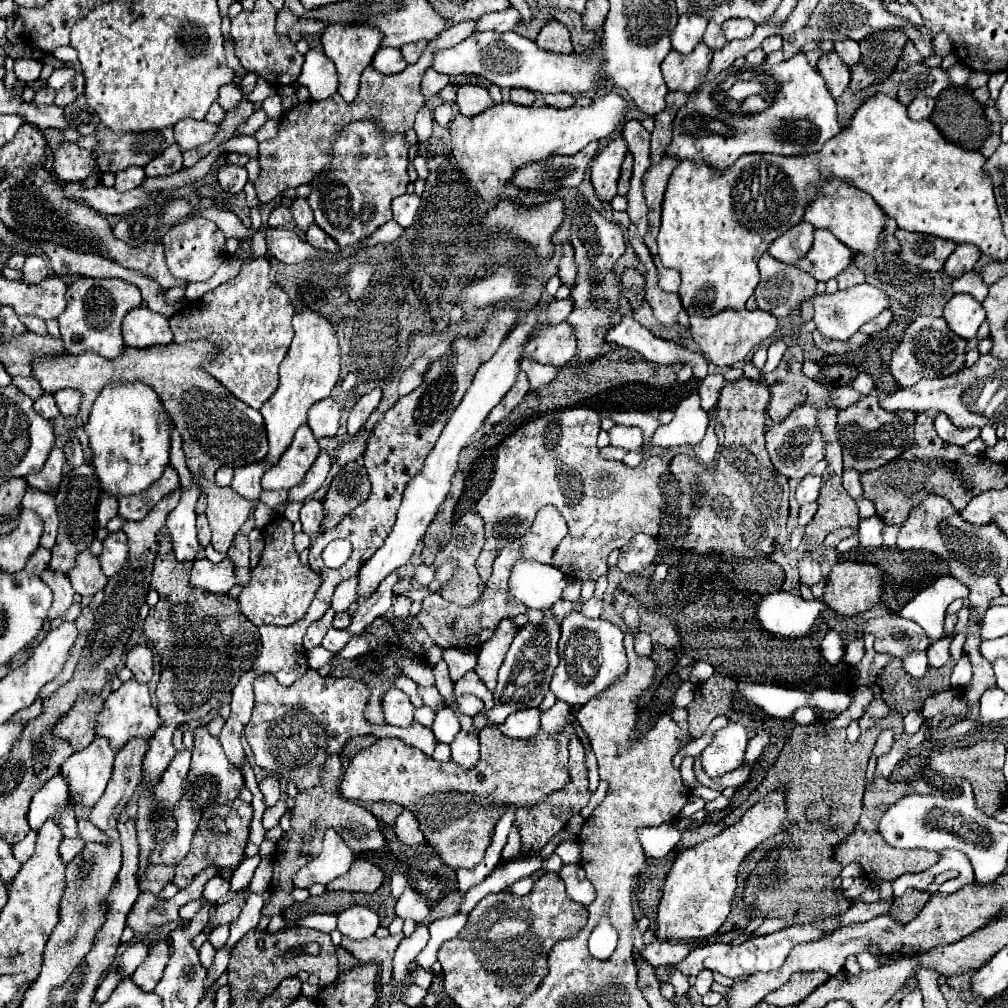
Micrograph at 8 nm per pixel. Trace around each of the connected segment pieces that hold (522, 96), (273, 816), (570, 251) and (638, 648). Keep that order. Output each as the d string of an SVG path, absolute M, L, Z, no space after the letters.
M510 89L510 101L518 103L518 105L532 105L536 99L534 91L528 89Z
M278 801L274 807L268 807L268 809L264 811L264 819L262 819L264 829L268 831L268 829L276 827L278 821L280 821L280 817L282 817L284 813L286 813L286 803L284 803L284 801Z
M562 243L562 255L560 255L560 279L562 283L566 283L570 287L570 291L574 289L576 283L576 275L578 275L578 265L574 261L574 247L570 243Z
M638 632L634 636L634 649L638 655L649 656L652 652L652 642L650 635Z

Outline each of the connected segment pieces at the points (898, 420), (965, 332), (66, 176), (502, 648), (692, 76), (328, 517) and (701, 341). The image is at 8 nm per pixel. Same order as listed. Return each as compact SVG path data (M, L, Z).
M866 395L856 405L838 411L836 433L844 455L844 471L856 469L858 473L866 473L896 459L904 449L914 445L914 421L916 413L912 411L880 409L874 395Z
M954 295L944 307L944 319L948 327L966 341L974 339L978 327L986 321L984 307L972 295Z
M64 143L52 155L52 175L60 181L84 181L86 177L98 175L98 169L88 149L80 149L74 143Z
M504 619L500 623L500 629L496 629L496 633L480 647L478 663L476 663L474 671L486 683L486 687L490 691L496 687L498 669L500 669L506 653L508 653L508 647L512 643L512 637L514 637L516 629L518 627L512 623L512 619Z
M700 41L694 47L694 51L688 55L670 51L662 61L662 75L666 79L668 89L692 93L708 75L710 61L712 61L712 51L708 49L708 45L704 45L704 41Z
M362 459L352 461L340 469L340 473L332 479L330 489L324 497L324 519L322 531L334 529L344 515L348 515L356 505L366 501L370 495L370 481L366 477L366 469Z
M724 309L712 317L696 317L696 315L690 317L692 339L700 345L706 359L718 367L728 367L738 361L744 361L748 353L754 347L758 347L758 343L762 343L766 337L770 337L774 331L776 331L776 317L762 309L756 311Z

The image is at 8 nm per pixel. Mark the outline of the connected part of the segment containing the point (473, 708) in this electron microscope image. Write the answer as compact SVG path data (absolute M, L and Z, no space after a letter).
M454 695L454 703L460 713L470 715L470 717L474 717L482 709L482 699L474 695Z

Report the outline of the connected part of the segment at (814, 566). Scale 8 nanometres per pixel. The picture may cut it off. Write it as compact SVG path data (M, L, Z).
M804 553L804 557L798 561L798 571L800 571L800 581L806 585L814 585L822 579L820 563L814 563L810 553Z

